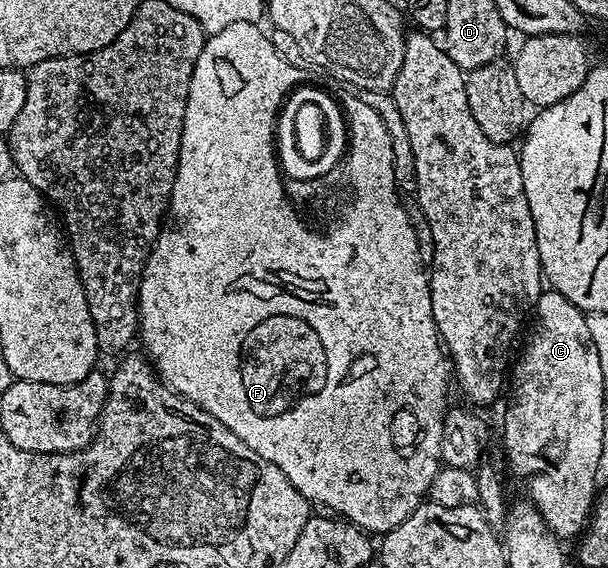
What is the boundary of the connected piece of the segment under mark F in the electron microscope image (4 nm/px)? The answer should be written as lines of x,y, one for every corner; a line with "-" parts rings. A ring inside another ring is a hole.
240,22
240,23
239,23
239,24
231,24
231,28
223,28
223,32
219,32
219,33
218,33
218,34
210,34
210,35
208,35
208,37
206,37
206,40
205,40
205,47
204,47
204,48
203,48
203,52
199,52
199,60
198,60
198,61
197,61
197,63
196,63
196,64
195,64
195,68
194,68
194,69
193,69
193,84
192,84
192,87
191,87
191,89
190,89
190,92
189,92
189,95
188,95
188,96
187,96
187,112
186,112
186,113
185,113
185,119
184,119
184,120
183,120
183,136
182,136
182,137
181,137
181,147
180,147
180,148
179,148
179,160
178,160
178,161
177,161
177,175
176,175
176,176
175,176
175,184
174,184
174,185
173,185
173,191
172,191
172,192
171,192
171,196
170,196
170,197
169,197
169,209
168,209
168,210
166,210
166,211
165,211
165,221
164,221
164,222
162,222
162,223
161,223
161,231
159,231
159,233
157,233
157,239
156,239
156,240
155,240
155,241
153,241
153,248
152,248
152,250
150,250
150,252
149,252
149,258
148,258
148,259
147,259
147,260
146,260
146,261
145,261
145,270
144,270
144,271
143,271
143,273
141,273
141,281
140,281
140,282
138,282
138,283
137,283
137,320
138,320
138,323
139,323
139,342
142,342
142,344
143,344
143,345
145,345
145,351
143,351
143,354
144,354
144,357
145,357
145,358
146,358
146,359
148,359
148,361
149,361
149,362
150,362
150,363
152,363
152,365
153,365
153,366
154,366
154,367
155,367
155,373
156,373
156,375
157,375
157,377
158,377
158,378
160,378
160,379
161,379
161,381
162,381
162,382
164,382
164,383
165,383
165,385
166,385
166,386
169,386
169,387
171,387
171,388
172,388
172,390
174,390
174,391
175,391
175,392
176,392
176,393
177,393
177,394
181,394
181,395
183,395
183,397
185,397
185,398
190,398
190,400
192,400
192,402
193,402
193,403
195,403
195,405
197,405
197,406
198,406
198,407
199,407
199,408
203,408
203,409
204,409
204,410
206,410
206,411
207,411
207,413
209,413
209,414
210,414
210,415
211,415
211,416
215,416
215,420
219,420
219,424
223,424
223,425
224,425
224,426
226,426
226,427
227,427
227,428
231,428
231,432
235,432
235,436
239,436
239,440
243,440
243,444
247,444
247,448
251,448
251,452
259,452
259,456
263,456
263,460
271,460
271,464
275,464
275,468
279,468
279,472
283,472
283,476
287,476
287,480
289,480
289,481
290,481
290,482
291,482
291,484
292,484
292,485
293,485
293,486
294,486
294,487
295,487
295,489
297,489
297,490
298,490
298,492
300,492
300,494
302,494
302,495
303,495
303,496
304,496
304,498
308,498
308,499
309,499
309,501
310,501
310,503
315,503
315,502
318,502
318,503
319,503
319,504
323,504
323,505
327,505
327,506
328,506
328,507
330,507
330,508
333,508
333,509
334,509
334,510
335,510
335,512
336,512
336,513
337,513
337,515
338,515
338,516
340,516
340,517
341,517
341,518
342,518
342,519
344,519
344,521
346,521
346,522
352,522
352,523
353,523
353,525
354,525
354,526
359,526
359,527
361,527
361,529
362,529
362,530
364,530
364,531
366,531
366,532
368,532
368,533
369,533
369,534
370,534
370,535
373,535
373,536
384,536
384,534
386,534
386,533
387,533
387,532
388,532
388,530
394,530
394,528
396,528
396,526
398,526
398,525
399,525
399,524
403,524
403,520
407,520
407,516
411,516
411,512
415,512
415,508
416,508
416,507
417,507
417,506
420,506
420,505
421,505
421,503
422,503
422,502
424,502
424,501
426,501
426,498
427,498
427,495
428,495
428,493
429,493
429,489
430,489
430,488
431,488
431,484
432,484
432,481
433,481
433,480
435,480
435,476
436,476
436,474
437,474
437,472
438,472
438,469
439,469
439,463
440,463
440,462
441,462
441,437
442,437
442,436
443,436
443,428
444,428
444,427
445,427
445,415
446,415
446,413
447,413
447,405
446,405
446,406
445,406
445,397
447,397
447,396
448,396
448,394
449,394
449,382
448,382
448,380
447,380
447,379
445,379
445,368
446,368
446,372
447,372
447,366
446,366
446,363
445,363
445,366
444,366
444,364
443,364
443,363
441,363
441,354
442,354
442,358
443,358
443,343
442,343
442,341
441,341
441,339
440,339
440,338
438,338
438,337
437,337
437,325
436,325
436,324
435,324
435,316
434,316
434,315
433,315
433,313
432,313
432,312
431,312
431,292
430,292
430,291
429,291
429,276
428,276
428,273
427,273
427,267
426,267
426,266
425,266
425,265
424,265
424,264
423,264
423,263
421,263
421,262
420,262
420,258
419,258
419,245
418,245
418,244
416,244
416,238
415,238
415,232
413,232
413,231
412,231
412,228
411,228
411,223
410,223
410,221
409,221
409,220
407,220
407,215
406,215
406,213
405,213
405,212
404,212
404,208
403,208
403,206
402,206
402,201
403,201
403,198
402,198
402,195
401,195
401,194
400,194
400,193
399,193
399,191
398,191
398,189
397,189
397,185
396,185
396,184
395,184
395,180
394,180
394,179
393,179
393,177
394,177
394,176
395,176
395,164
394,164
394,163
393,163
393,145
392,145
392,144
391,144
391,134
390,134
390,133
389,133
389,132
387,132
387,126
386,126
386,125
385,125
385,124
383,124
383,120
382,120
382,119
381,119
381,117
380,117
380,116
379,116
379,114
378,114
378,113
377,113
377,112
375,112
375,108
371,108
371,104
363,104
363,100
362,100
362,99
361,99
361,98
360,98
360,96
358,96
358,95
357,95
357,94
356,94
356,93
353,93
353,92
349,92
349,95
347,95
347,96
346,96
346,98
343,98
343,113
344,113
344,116
345,116
345,120
346,120
346,123
347,123
347,129
348,129
348,131
349,131
349,153
348,153
348,155
349,155
349,164
348,164
348,167
347,167
347,173
349,173
349,186
350,186
350,188
351,188
351,189
353,189
353,195
351,195
351,196
350,196
350,198
349,198
349,203
347,203
347,204
346,204
346,206
345,206
345,211
343,211
343,212
342,212
342,214
341,214
341,219
339,219
339,220
338,220
338,222
337,222
337,223
335,223
335,224
334,224
334,226
333,226
333,227
331,227
331,228
330,228
330,230
329,230
329,231
327,231
327,232
326,232
326,234
316,234
316,232
315,232
315,231
313,231
313,230
308,230
308,228
307,228
307,227
305,227
305,226
304,226
304,224
303,224
303,223
301,223
301,217
302,217
302,215
301,215
301,214
300,214
300,213
298,213
298,211
297,211
297,210
295,210
295,209
294,209
294,206
293,206
293,204
292,204
292,202
291,202
291,201
290,201
290,195
289,195
289,194
288,194
288,193
287,193
287,188
286,188
286,186
284,186
284,185
283,185
283,184
279,184
279,172
278,172
278,171
277,171
277,165
276,165
276,164
275,164
275,156
274,156
274,155
273,155
273,150
272,150
272,148
271,148
271,147
270,147
270,145
269,145
269,141
268,141
268,140
269,140
269,138
270,138
270,135
269,135
269,131
268,131
268,130
269,130
269,125
270,125
270,124
271,124
271,123
272,123
272,117
271,117
271,112
272,112
272,111
273,111
273,108
274,108
274,106
277,106
277,104
278,104
278,103
279,103
279,102
283,102
283,100
291,100
291,98
295,98
295,94
297,94
297,92
299,92
299,94
303,94
303,92
307,92
307,90
310,90
310,89
311,89
311,88
313,88
313,77
314,77
314,75
313,75
313,74
312,74
312,73
310,73
310,71
309,71
309,72
307,72
307,71
308,71
308,69
306,69
306,67
305,67
305,66
296,66
296,65
295,65
295,64
287,64
287,60
283,60
283,56
279,56
279,52
275,52
275,48
274,48
274,47
273,47
273,39
272,39
272,37
270,37
270,35
269,35
269,34
268,34
268,33
266,33
266,34
264,34
264,32
263,32
263,31
261,31
261,30
260,30
260,29
261,29
261,28
262,28
262,27
261,27
261,26
260,26
260,25
258,25
258,23
255,23
255,22

